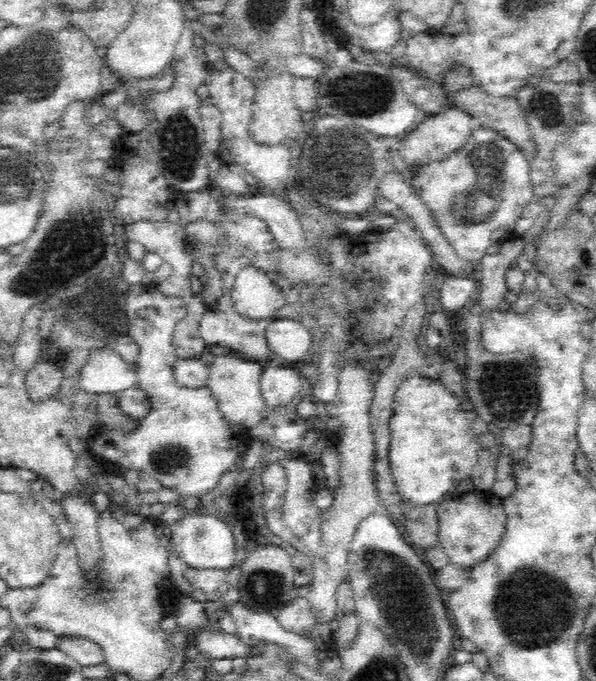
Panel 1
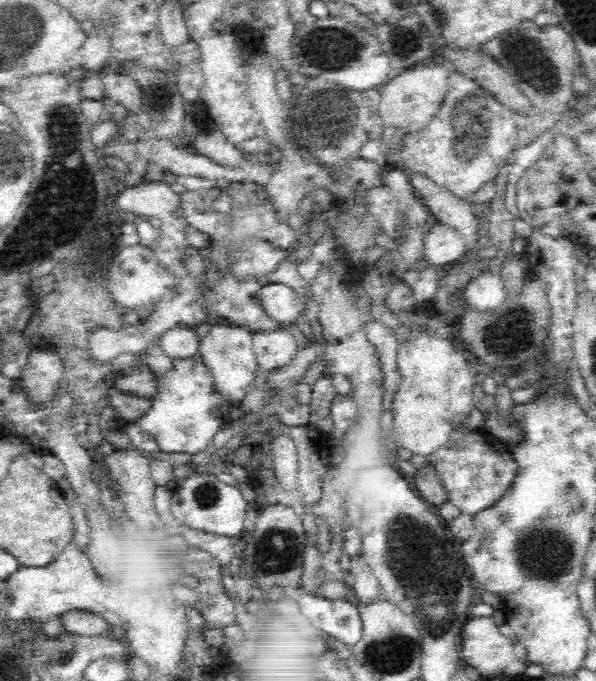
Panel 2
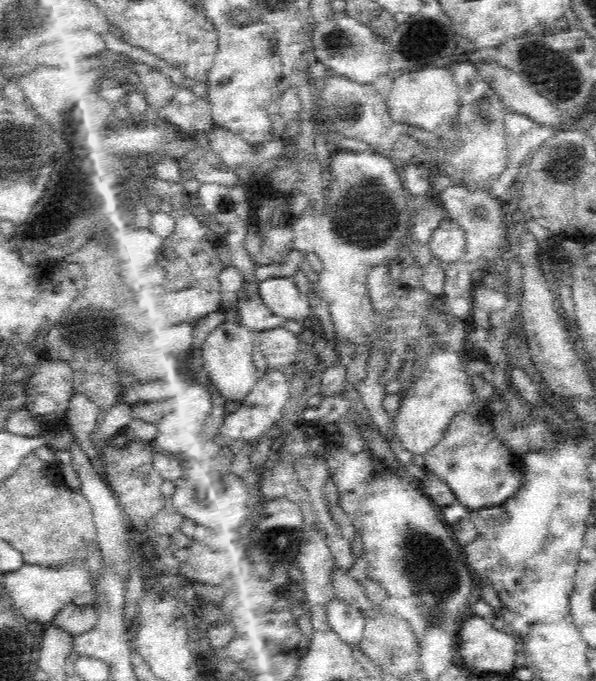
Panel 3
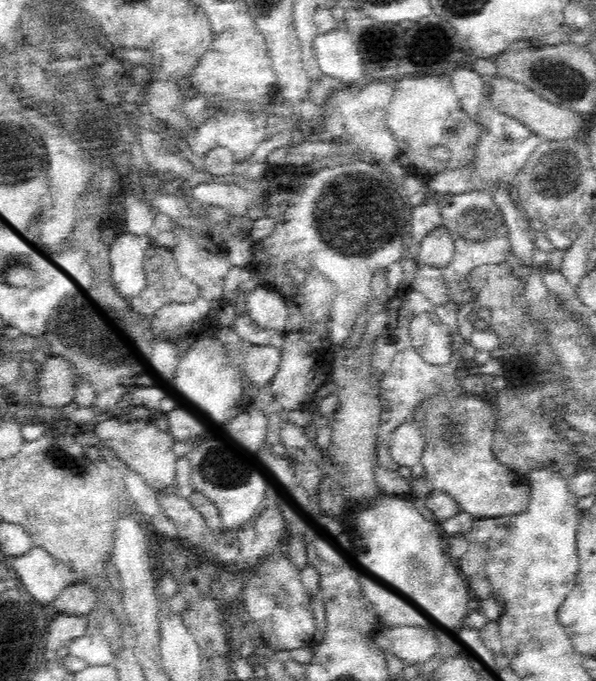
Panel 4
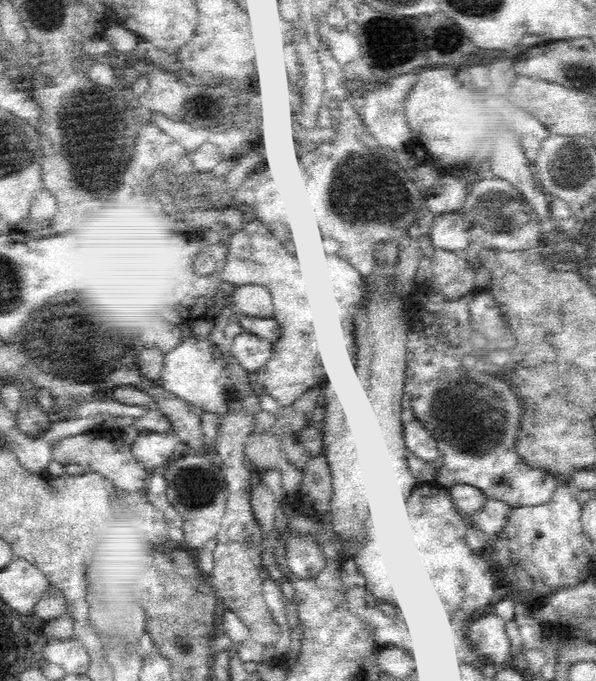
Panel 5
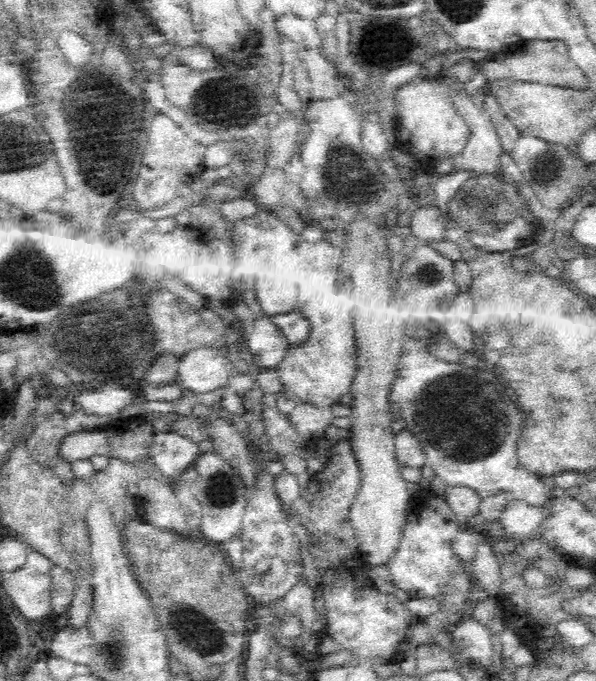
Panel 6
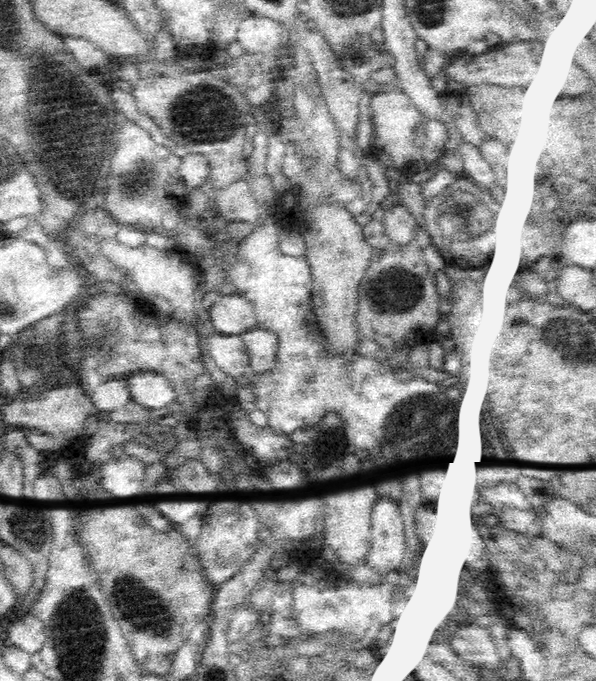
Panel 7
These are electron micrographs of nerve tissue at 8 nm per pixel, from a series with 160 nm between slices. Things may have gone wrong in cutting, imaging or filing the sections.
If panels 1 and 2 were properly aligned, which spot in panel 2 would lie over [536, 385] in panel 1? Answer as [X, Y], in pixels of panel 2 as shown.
[533, 332]

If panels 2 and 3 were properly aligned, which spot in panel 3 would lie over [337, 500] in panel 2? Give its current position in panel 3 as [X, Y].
[338, 497]

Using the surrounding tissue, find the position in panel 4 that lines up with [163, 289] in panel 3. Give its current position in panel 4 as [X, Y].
[158, 303]

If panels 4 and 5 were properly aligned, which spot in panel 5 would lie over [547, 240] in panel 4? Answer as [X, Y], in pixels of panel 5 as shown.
[567, 230]

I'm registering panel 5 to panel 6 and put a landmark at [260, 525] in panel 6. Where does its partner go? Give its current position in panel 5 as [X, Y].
[235, 528]

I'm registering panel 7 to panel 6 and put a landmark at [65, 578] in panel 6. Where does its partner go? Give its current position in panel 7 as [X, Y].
[25, 570]

